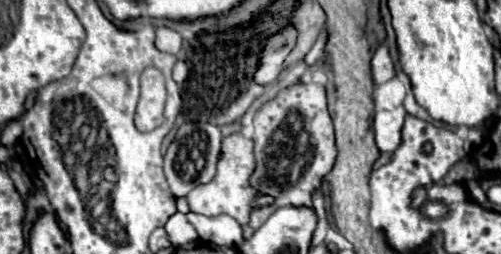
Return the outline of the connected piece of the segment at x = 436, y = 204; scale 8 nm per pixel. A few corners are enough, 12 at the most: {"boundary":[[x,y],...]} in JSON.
{"boundary":[[426,199],[420,213],[430,219],[448,215],[448,205],[438,199]]}

